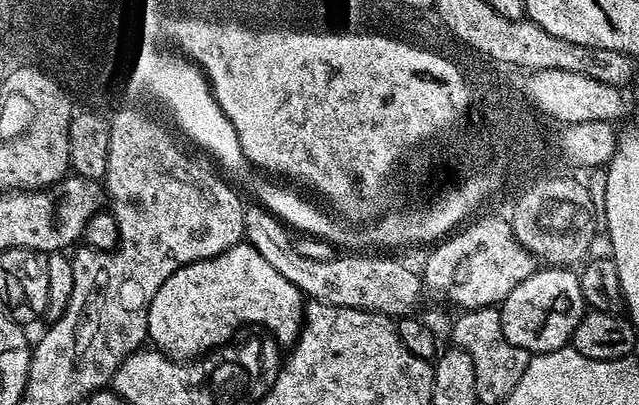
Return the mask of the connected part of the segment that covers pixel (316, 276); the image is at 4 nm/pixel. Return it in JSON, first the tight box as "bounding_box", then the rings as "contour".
{"bounding_box":[243,203,423,319],"contour":[[[257,203],[252,205],[246,206],[243,212],[243,230],[246,242],[252,245],[263,259],[268,260],[275,271],[280,272],[285,279],[288,279],[294,286],[298,287],[304,293],[304,296],[312,300],[329,302],[331,305],[364,308],[393,319],[410,316],[415,311],[414,307],[419,301],[421,291],[423,292],[423,283],[420,274],[416,270],[414,272],[405,264],[389,258],[392,257],[389,255],[371,257],[369,253],[365,253],[367,254],[365,256],[363,256],[363,253],[357,253],[361,255],[349,255],[347,257],[339,255],[331,261],[306,259],[305,255],[301,255],[298,246],[293,241],[291,243],[292,232],[283,221],[261,205]]]}

